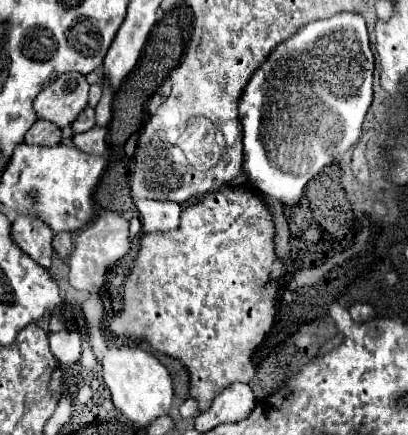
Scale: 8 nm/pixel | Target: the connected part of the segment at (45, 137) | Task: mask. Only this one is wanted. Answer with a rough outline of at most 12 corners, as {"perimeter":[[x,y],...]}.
{"perimeter":[[39,119],[25,135],[29,145],[59,145],[61,129]]}

